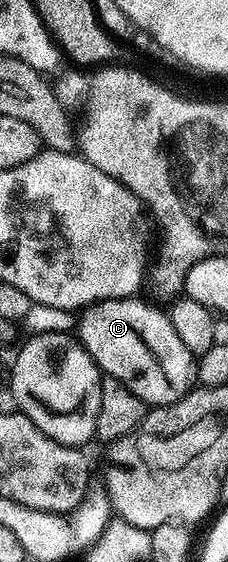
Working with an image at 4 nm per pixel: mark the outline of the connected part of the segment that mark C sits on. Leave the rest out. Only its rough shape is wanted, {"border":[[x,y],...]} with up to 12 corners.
{"border":[[87,306],[78,340],[145,406],[193,388],[193,355],[163,308]]}

